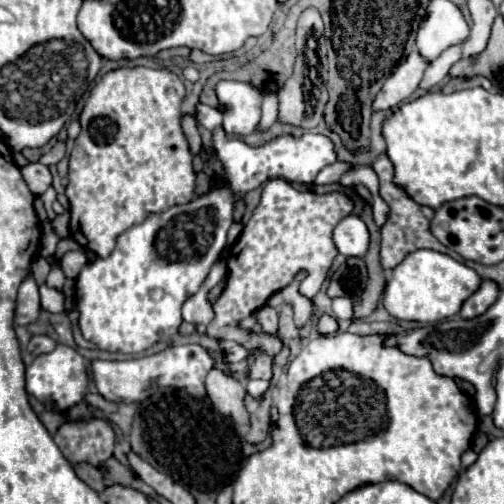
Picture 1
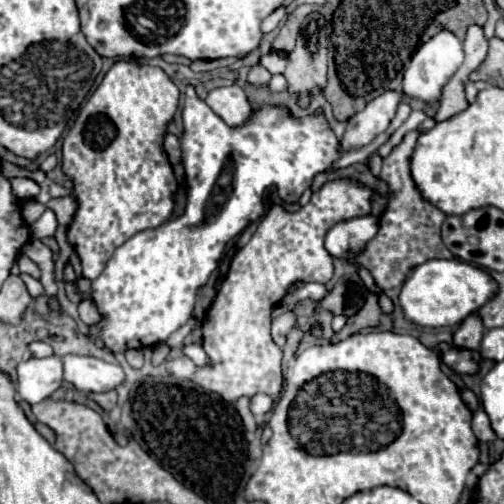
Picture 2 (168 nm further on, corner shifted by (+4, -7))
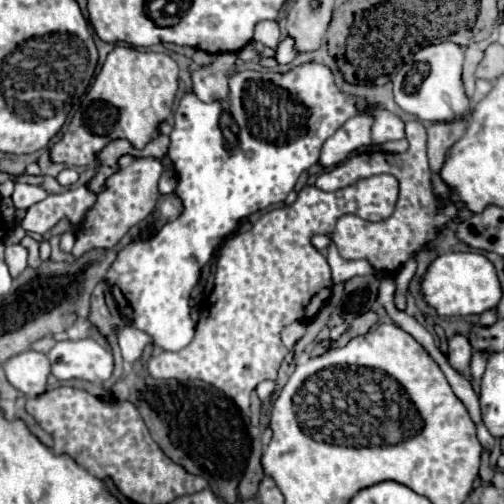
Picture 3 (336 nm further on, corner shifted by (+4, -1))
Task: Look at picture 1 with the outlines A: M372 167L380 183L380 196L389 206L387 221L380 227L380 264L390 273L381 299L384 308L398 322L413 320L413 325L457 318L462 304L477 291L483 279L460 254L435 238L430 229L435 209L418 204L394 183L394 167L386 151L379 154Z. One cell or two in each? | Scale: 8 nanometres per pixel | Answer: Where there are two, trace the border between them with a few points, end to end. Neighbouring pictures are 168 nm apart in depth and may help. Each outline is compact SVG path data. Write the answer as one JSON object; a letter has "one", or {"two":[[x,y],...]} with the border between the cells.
{"A":{"two":[[463,261],[454,259],[450,255],[434,249],[421,248],[409,253],[390,273]]}}

